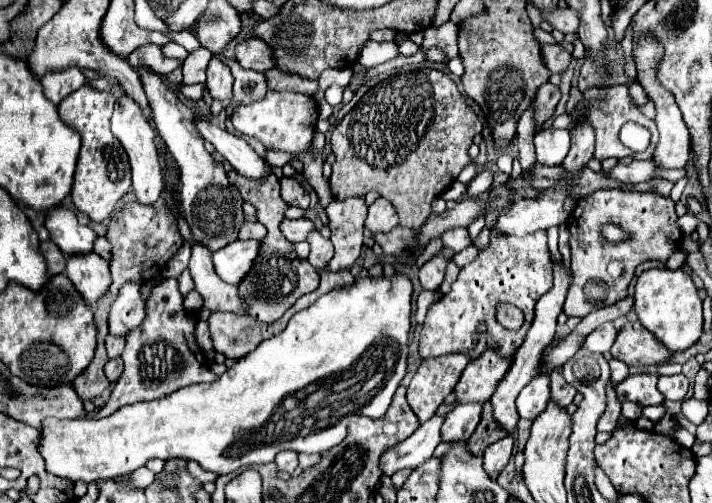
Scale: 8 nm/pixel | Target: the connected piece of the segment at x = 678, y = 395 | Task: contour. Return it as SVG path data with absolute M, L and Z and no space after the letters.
M684 374L660 376L658 390L664 394L666 400L684 400L684 396L688 392L688 378Z

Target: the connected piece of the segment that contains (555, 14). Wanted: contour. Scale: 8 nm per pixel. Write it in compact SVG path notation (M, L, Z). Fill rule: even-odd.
M556 8L556 10L544 10L542 12L542 18L552 28L560 30L562 34L566 34L566 32L572 32L574 34L578 30L578 14L572 12L570 8L566 8L566 10L560 10L560 8Z

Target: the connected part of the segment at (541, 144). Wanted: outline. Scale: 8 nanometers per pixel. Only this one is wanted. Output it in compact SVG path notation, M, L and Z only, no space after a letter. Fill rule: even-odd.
M544 126L534 134L534 146L538 164L560 166L570 150L570 132Z

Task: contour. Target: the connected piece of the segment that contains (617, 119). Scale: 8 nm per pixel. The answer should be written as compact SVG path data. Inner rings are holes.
M620 84L620 86L591 87L590 90L583 92L583 99L578 103L577 108L584 108L584 102L592 102L592 104L598 106L598 108L592 108L592 110L588 112L589 121L595 130L596 142L594 158L596 158L596 160L624 158L624 156L632 156L634 160L648 160L648 158L652 158L654 148L656 148L656 142L658 142L656 124L654 124L654 120L650 120L650 118L646 118L646 116L642 114L642 110L640 110L638 104L632 102L630 90L628 90L626 84ZM630 120L636 122L636 124L640 124L640 126L644 126L644 128L648 128L648 130L652 132L652 142L650 142L650 146L648 146L644 152L638 152L638 154L632 152L632 150L626 148L626 146L620 142L620 138L618 138L618 132L620 132L622 124L626 124L626 122L630 122Z

